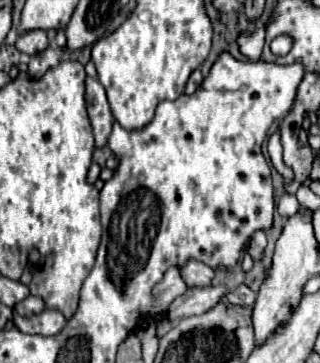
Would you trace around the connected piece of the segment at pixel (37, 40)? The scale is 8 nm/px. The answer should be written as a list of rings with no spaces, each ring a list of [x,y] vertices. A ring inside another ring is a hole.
[[[24,31],[18,35],[16,47],[28,55],[36,55],[48,47],[48,39],[44,31]]]

